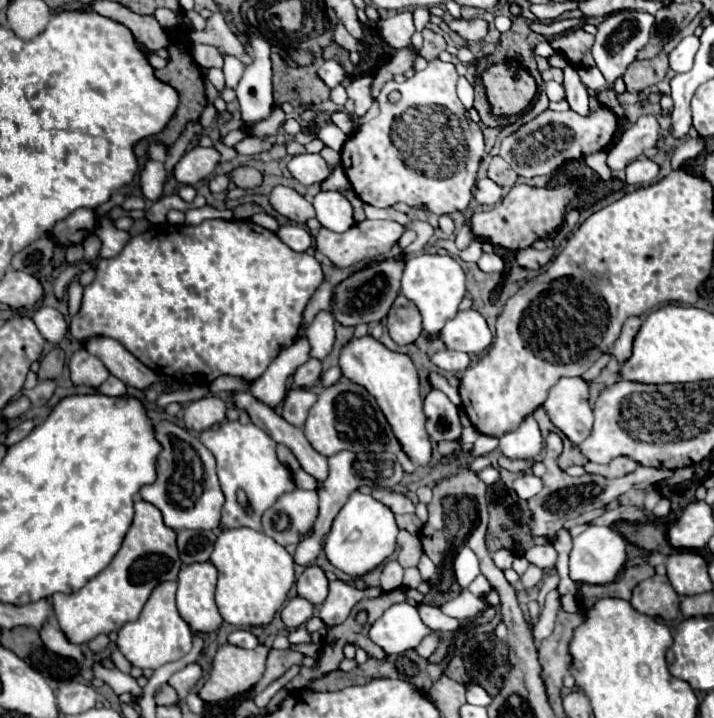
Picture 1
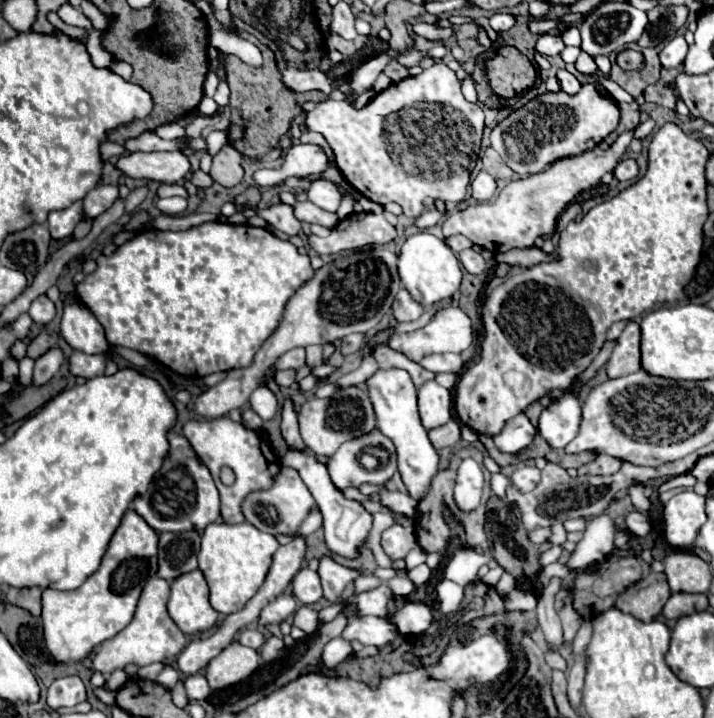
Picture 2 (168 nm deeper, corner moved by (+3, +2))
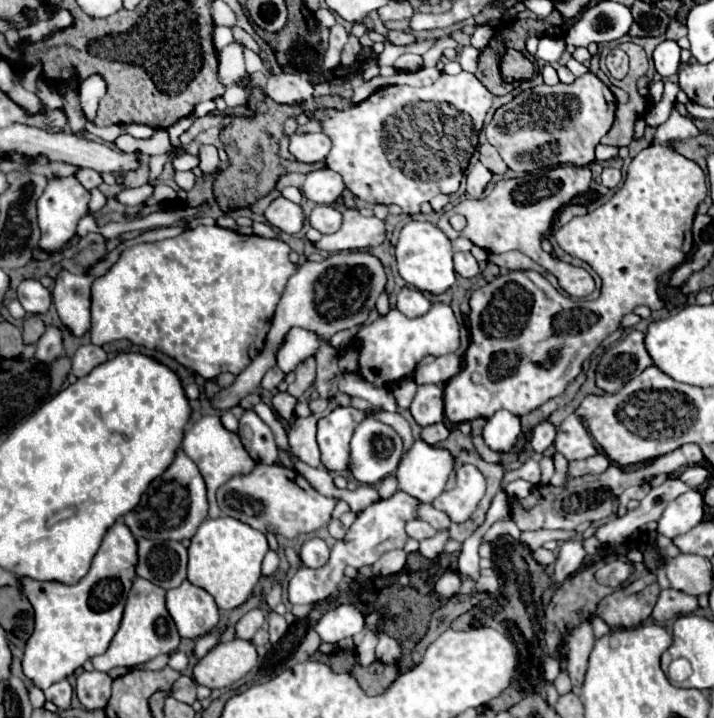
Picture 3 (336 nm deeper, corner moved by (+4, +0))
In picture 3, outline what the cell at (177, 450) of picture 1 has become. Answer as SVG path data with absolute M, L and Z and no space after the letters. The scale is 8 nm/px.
M176 451L172 465L148 485L148 491L142 495L136 509L124 515L124 521L136 537L146 539L190 539L202 521L208 519L208 497L206 483L196 467L196 463L182 451Z

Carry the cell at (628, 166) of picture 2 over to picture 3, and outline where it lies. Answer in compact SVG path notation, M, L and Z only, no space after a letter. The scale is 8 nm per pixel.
M606 167L606 169L602 171L602 185L606 185L606 187L618 187L620 181L622 181L622 173L620 173L620 169Z

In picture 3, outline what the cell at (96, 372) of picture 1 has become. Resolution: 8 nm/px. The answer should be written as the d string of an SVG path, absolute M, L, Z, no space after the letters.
M86 343L86 345L82 345L82 347L74 353L74 357L72 357L72 373L74 373L76 377L84 377L84 375L88 375L94 367L102 365L106 359L108 359L108 355L106 355L106 351L104 351L102 347L92 345L92 343Z

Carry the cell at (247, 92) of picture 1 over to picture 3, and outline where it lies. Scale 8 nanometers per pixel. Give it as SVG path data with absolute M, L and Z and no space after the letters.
M180 155L174 159L174 167L176 171L190 171L194 167L198 167L198 155Z

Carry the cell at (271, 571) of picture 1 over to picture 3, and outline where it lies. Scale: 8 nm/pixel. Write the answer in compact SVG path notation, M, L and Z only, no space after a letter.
M232 517L206 519L198 527L188 547L188 581L206 589L214 597L218 609L230 611L252 595L262 577L262 561L268 551L270 547L266 535L248 527L246 523L240 523Z

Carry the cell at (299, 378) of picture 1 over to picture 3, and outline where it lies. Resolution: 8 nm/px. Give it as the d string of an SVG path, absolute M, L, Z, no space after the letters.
M274 367L274 369L270 369L266 375L264 375L264 379L262 379L262 387L264 389L268 389L268 391L274 391L282 381L284 381L284 373L278 369L278 367Z

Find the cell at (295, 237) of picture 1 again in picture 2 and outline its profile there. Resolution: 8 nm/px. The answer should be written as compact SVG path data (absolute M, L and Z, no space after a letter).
M277 203L277 205L271 205L267 209L257 211L257 215L263 217L273 229L279 229L279 231L283 231L287 235L299 235L299 231L301 231L301 223L293 215L291 205Z

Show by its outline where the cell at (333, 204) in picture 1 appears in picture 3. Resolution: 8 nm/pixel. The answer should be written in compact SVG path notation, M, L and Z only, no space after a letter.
M320 169L320 171L312 171L306 175L302 193L304 193L304 197L308 197L314 203L334 205L334 201L340 197L342 189L344 189L344 181L336 171Z

